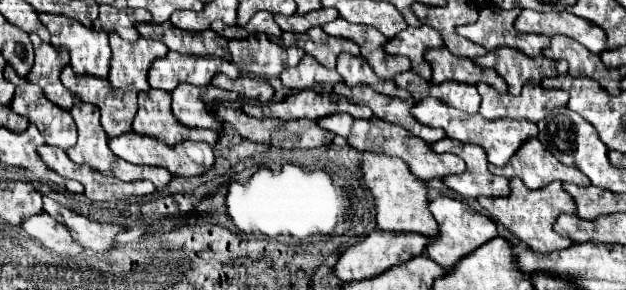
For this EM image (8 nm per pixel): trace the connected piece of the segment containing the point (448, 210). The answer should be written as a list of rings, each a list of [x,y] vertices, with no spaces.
[[[438,197],[438,199],[430,201],[428,207],[430,207],[430,213],[434,215],[434,219],[438,221],[440,233],[438,233],[438,237],[428,239],[426,255],[432,261],[440,263],[440,267],[446,267],[446,271],[450,271],[450,267],[454,267],[460,257],[468,255],[470,251],[474,251],[476,247],[484,245],[486,241],[490,241],[498,235],[496,223],[490,217],[480,215],[478,211],[470,209],[464,201],[458,201],[458,199],[452,199],[452,197]]]

